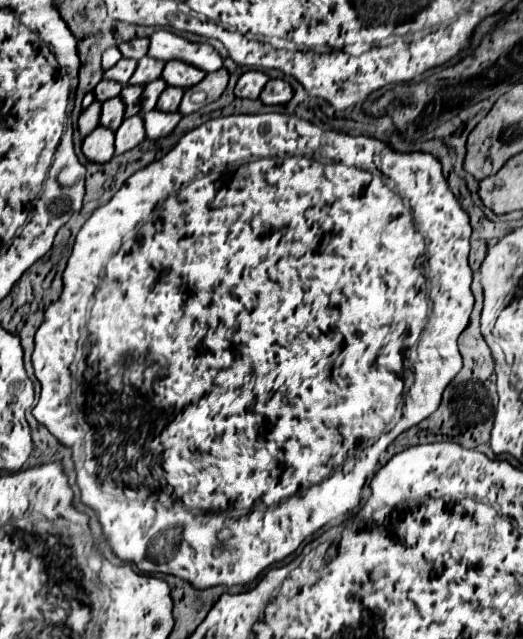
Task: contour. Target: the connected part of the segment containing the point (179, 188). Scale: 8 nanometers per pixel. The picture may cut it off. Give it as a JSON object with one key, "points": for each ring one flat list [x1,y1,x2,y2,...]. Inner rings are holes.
{"points":[[238,114,238,116,222,116,216,120,208,120,202,126,190,130,186,136,180,138,180,142,160,160,154,160,152,164,148,164,146,168,138,170,134,176,130,176,126,180,126,184,112,196,112,200,98,208,88,220,86,224,80,228,72,254,68,258,68,266,64,270,64,290,60,294,60,300,50,304,44,320,36,332,34,338,34,352,32,352,32,366,34,366,34,376,40,380,42,384,42,392,40,392,40,400,36,404,36,408,32,410,34,418,44,424,64,446,68,446,72,450,72,460,76,464,76,484,82,492,82,502,88,504,90,508,94,508,94,512,98,514,98,520,104,528,104,534,110,540,110,548,112,552,128,564,134,564,140,572,146,574,172,574,178,576,182,580,188,580,194,588,212,588,218,584,224,586,242,586,242,584,250,584,252,580,258,578,260,572,264,572,266,568,274,566,276,562,288,558,290,554,294,554,298,550,298,546,310,538,314,532,318,532,322,526,326,526,328,522,332,522,338,516,344,516,348,512,352,512,358,504,360,504,360,490,366,484,368,474,372,474,380,454,384,452,384,448,404,430,412,428,414,422,422,422,424,418,428,418,442,400,442,392,444,388,450,384,450,380,460,372,462,368,462,356,458,352,458,336,460,332,468,326,468,318,474,306,474,296,470,290,470,282,472,282,472,270,468,266,468,250,470,250,470,220,468,220,468,212,464,212,456,200,456,196,448,190,448,184,442,176,442,166,440,162,424,152,410,152,410,154,400,154,390,150,384,142,376,140,376,138,368,138,368,136,348,136,348,134,340,134,334,130,322,130,298,116,290,116,290,114],[430,282,430,298,432,298,432,312,428,316,428,306,424,300,424,284],[88,322,88,340,86,340,86,358,82,360,78,372,72,372,72,364,74,364,74,356,76,356,76,348,78,348,78,340,80,340,80,330,85,328],[416,346,416,360,412,364,412,372,414,372,414,384,410,386,410,390,404,396,404,374,406,374,406,364,408,364,408,356,412,352,412,348],[404,400,404,412,400,422,394,426,394,430,384,432,384,428,388,426,388,422,392,420,398,404,402,404],[372,440,384,440,384,444,374,444,374,450,378,452,378,456,372,454,372,448,368,448,372,444]]}

